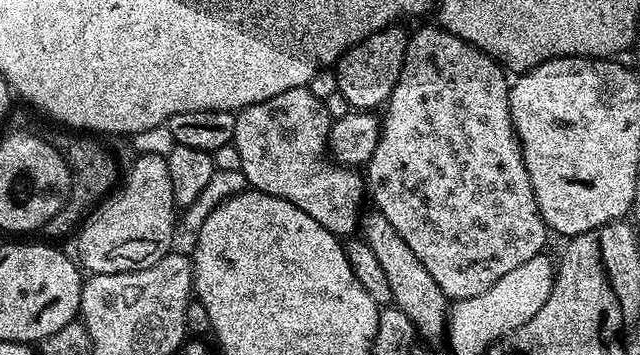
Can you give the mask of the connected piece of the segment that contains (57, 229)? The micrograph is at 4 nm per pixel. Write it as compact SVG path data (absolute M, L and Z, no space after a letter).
M71 130L55 131L59 132L50 133L49 136L51 145L60 152L68 170L71 171L71 189L67 200L61 206L61 210L57 210L57 214L53 214L53 218L49 218L49 222L45 226L45 232L52 236L50 239L59 242L62 236L69 235L71 231L72 235L80 227L84 217L116 187L121 176L121 168L119 172L114 158L95 141L98 139L87 134L76 134Z

